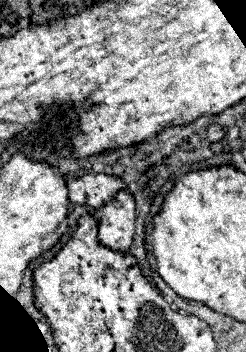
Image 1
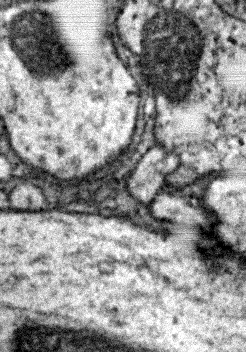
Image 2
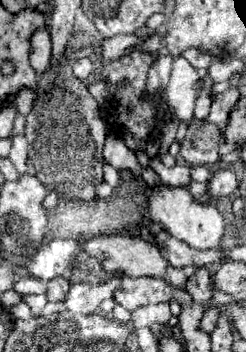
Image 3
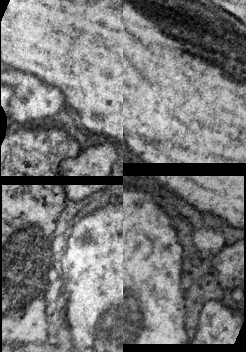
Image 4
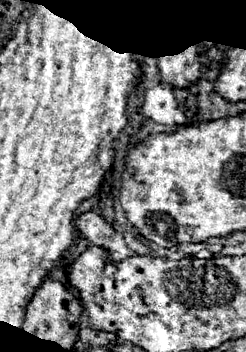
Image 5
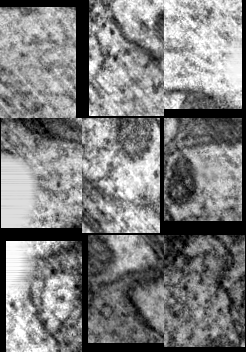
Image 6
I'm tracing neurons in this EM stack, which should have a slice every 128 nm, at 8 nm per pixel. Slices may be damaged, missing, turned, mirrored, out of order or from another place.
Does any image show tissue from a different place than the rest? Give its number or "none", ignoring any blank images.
3

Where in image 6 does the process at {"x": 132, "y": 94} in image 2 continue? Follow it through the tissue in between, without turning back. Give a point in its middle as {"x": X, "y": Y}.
{"x": 220, "y": 194}

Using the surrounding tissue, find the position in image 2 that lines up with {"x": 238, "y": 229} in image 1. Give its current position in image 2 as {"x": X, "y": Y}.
{"x": 47, "y": 98}

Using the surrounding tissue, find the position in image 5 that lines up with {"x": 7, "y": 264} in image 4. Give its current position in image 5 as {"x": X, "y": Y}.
{"x": 211, "y": 298}

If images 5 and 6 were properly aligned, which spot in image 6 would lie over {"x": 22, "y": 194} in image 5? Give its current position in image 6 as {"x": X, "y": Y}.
{"x": 12, "y": 70}

